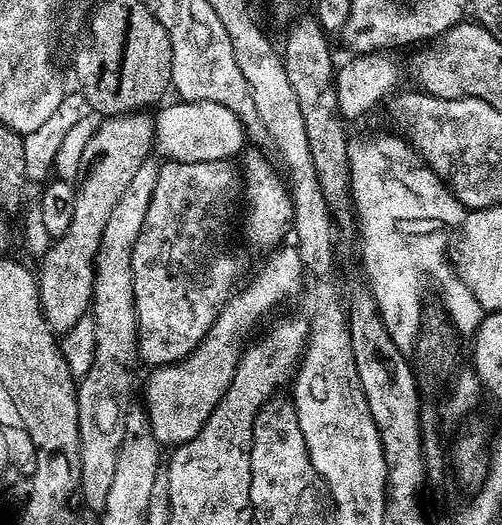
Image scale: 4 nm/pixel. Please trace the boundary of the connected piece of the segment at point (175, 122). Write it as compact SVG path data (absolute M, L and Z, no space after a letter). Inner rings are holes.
M181 100L176 103L154 115L154 149L163 155L161 157L185 162L211 162L234 159L244 149L247 133L227 107L217 102Z

